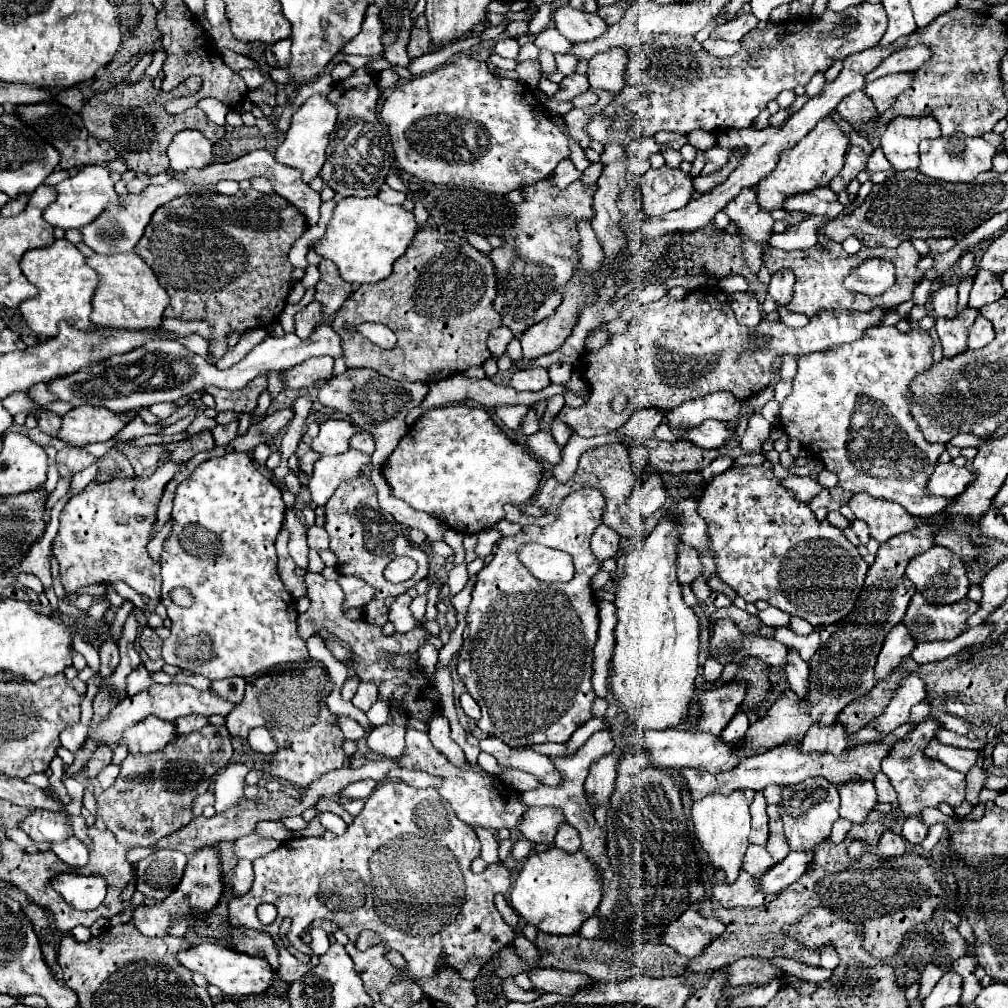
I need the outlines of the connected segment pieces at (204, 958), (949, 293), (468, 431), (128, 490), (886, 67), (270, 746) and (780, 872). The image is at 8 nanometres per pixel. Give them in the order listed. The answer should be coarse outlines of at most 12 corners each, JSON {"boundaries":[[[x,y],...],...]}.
{"boundaries":[[[218,943],[180,951],[176,959],[228,997],[270,987],[266,959]],[[942,285],[932,295],[936,317],[954,317],[958,291]],[[486,409],[424,413],[382,473],[460,533],[532,501],[542,463]],[[92,481],[66,503],[52,543],[66,593],[122,581],[160,599],[146,545],[162,491]],[[904,47],[866,75],[878,77],[920,69],[930,57],[928,47]],[[266,727],[250,731],[248,747],[272,755],[276,743]],[[792,851],[762,877],[762,891],[780,893],[814,863],[814,851]]]}

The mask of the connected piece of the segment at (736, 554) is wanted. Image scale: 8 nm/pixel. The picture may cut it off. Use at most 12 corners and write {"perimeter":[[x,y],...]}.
{"perimeter":[[772,471],[706,483],[716,575],[814,627],[868,571]]}

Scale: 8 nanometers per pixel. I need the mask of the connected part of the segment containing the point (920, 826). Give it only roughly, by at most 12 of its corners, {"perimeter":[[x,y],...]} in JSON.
{"perimeter":[[920,817],[906,819],[902,835],[910,843],[922,843],[928,827]]}

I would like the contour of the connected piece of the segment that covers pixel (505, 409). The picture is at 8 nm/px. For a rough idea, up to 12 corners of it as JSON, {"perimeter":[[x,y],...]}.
{"perimeter":[[502,405],[496,413],[510,429],[520,427],[528,407]]}

